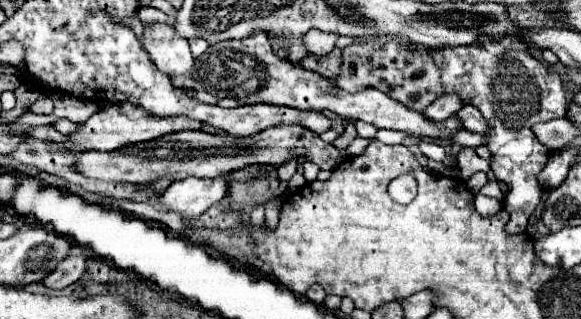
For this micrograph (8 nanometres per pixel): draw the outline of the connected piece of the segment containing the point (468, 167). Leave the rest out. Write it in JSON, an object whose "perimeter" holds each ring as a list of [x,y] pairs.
{"perimeter":[[[463,148],[457,156],[457,166],[461,170],[461,180],[467,182],[475,172],[489,172],[489,162],[479,158],[475,154],[475,150],[471,148]]]}

